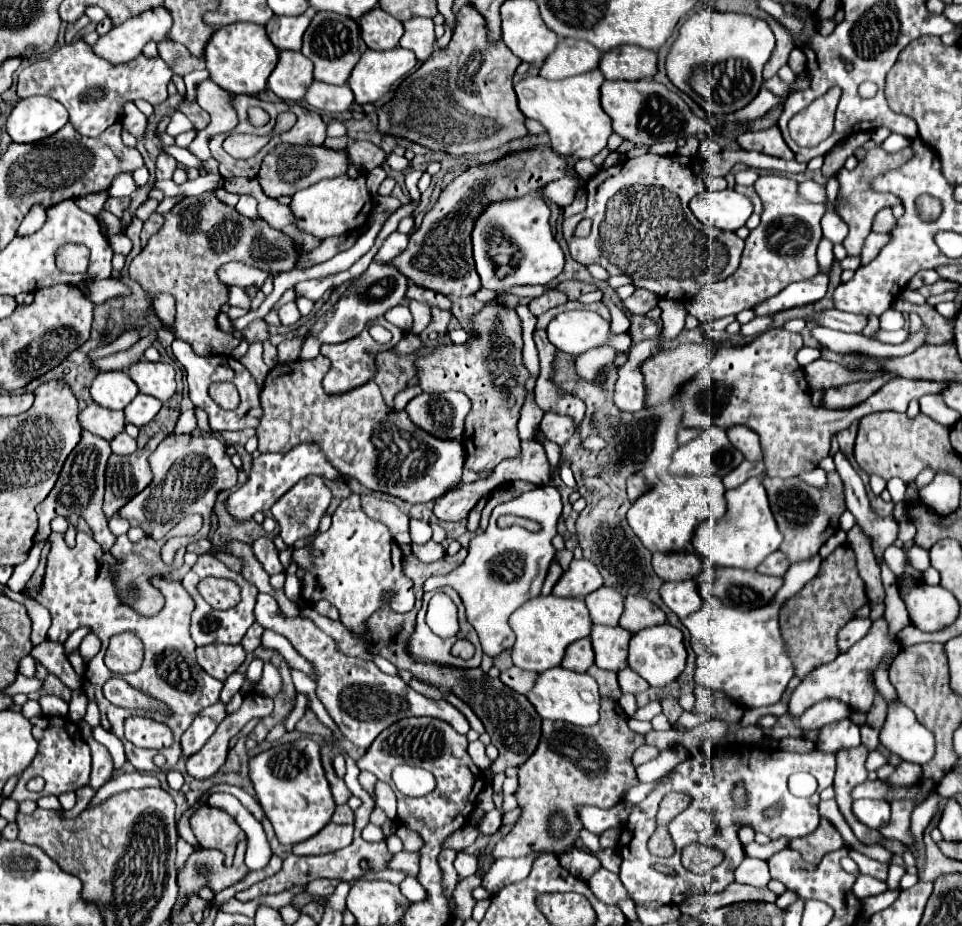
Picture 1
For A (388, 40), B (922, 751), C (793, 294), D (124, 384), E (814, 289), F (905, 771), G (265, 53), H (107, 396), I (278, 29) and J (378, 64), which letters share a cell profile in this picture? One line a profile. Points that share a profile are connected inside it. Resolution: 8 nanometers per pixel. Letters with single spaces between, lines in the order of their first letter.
A
B
C E
D H
F
G
I
J

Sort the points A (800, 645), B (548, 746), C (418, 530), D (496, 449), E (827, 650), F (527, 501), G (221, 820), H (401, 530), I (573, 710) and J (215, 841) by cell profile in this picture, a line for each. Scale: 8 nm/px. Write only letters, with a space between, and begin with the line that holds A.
A E
B
C
D
F
G J
H
I

